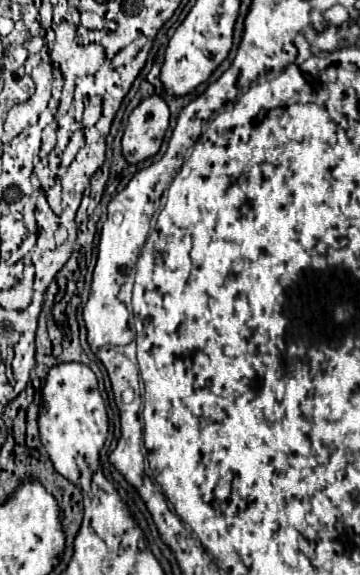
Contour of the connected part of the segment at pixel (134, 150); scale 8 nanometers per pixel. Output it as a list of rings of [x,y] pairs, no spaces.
[[[150,96],[134,108],[122,136],[122,154],[128,164],[144,162],[160,150],[168,120],[170,112],[160,96]]]

